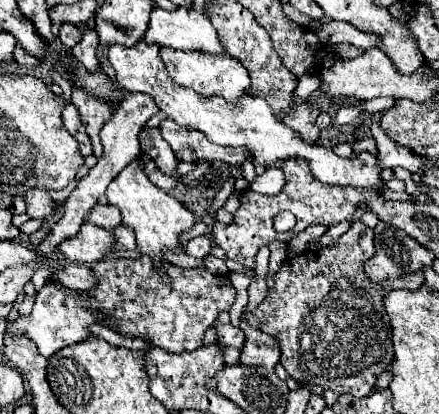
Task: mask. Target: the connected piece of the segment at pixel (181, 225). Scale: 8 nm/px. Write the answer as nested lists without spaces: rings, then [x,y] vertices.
[[[140,158],[132,160],[108,186],[106,198],[110,204],[118,206],[122,212],[122,224],[130,226],[136,232],[138,250],[154,258],[154,266],[158,268],[162,258],[162,248],[182,248],[178,244],[178,236],[190,230],[196,224],[196,218],[190,210],[186,210],[174,196],[162,192],[154,186],[144,174],[144,162]]]

